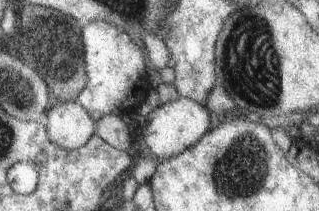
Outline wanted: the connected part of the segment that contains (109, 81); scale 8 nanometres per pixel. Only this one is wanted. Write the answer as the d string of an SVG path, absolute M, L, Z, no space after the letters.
M103 20L83 22L81 41L84 43L83 55L88 82L83 91L78 93L76 101L95 120L109 114L122 115L134 111L143 102L150 88L150 80L145 70L145 58L147 51L144 49L139 37L120 30L112 23Z

